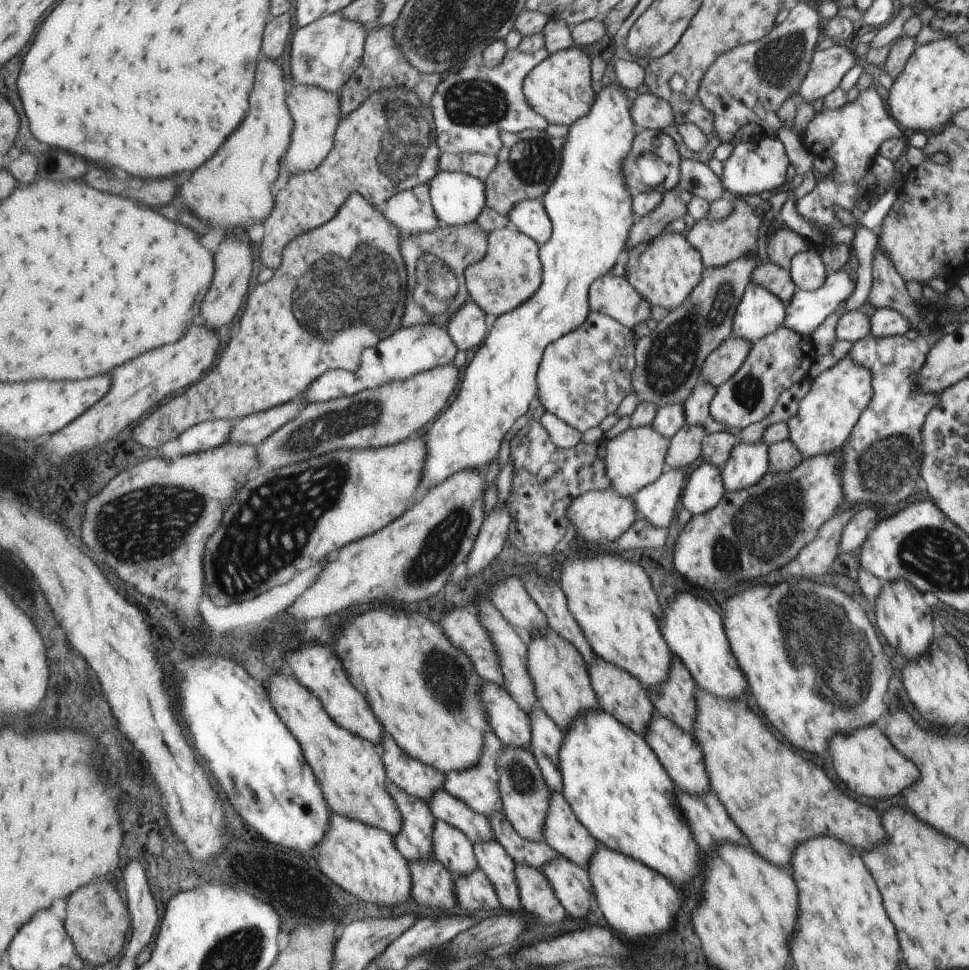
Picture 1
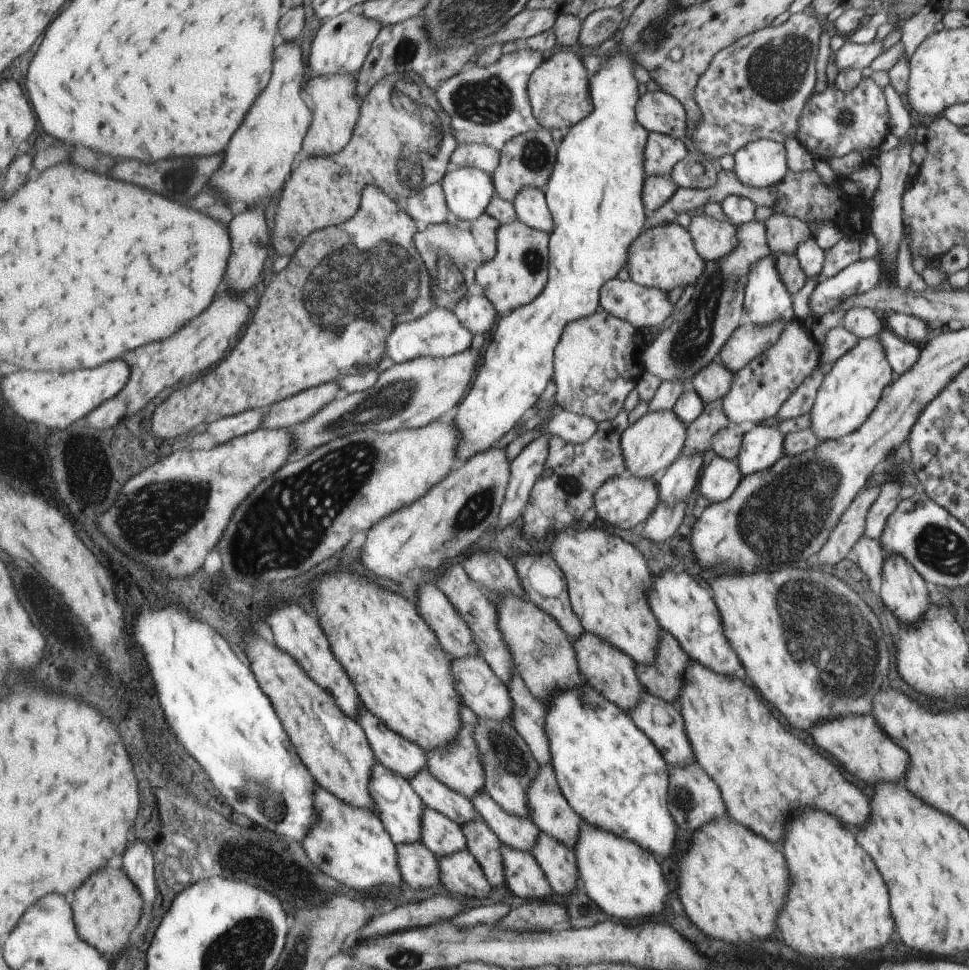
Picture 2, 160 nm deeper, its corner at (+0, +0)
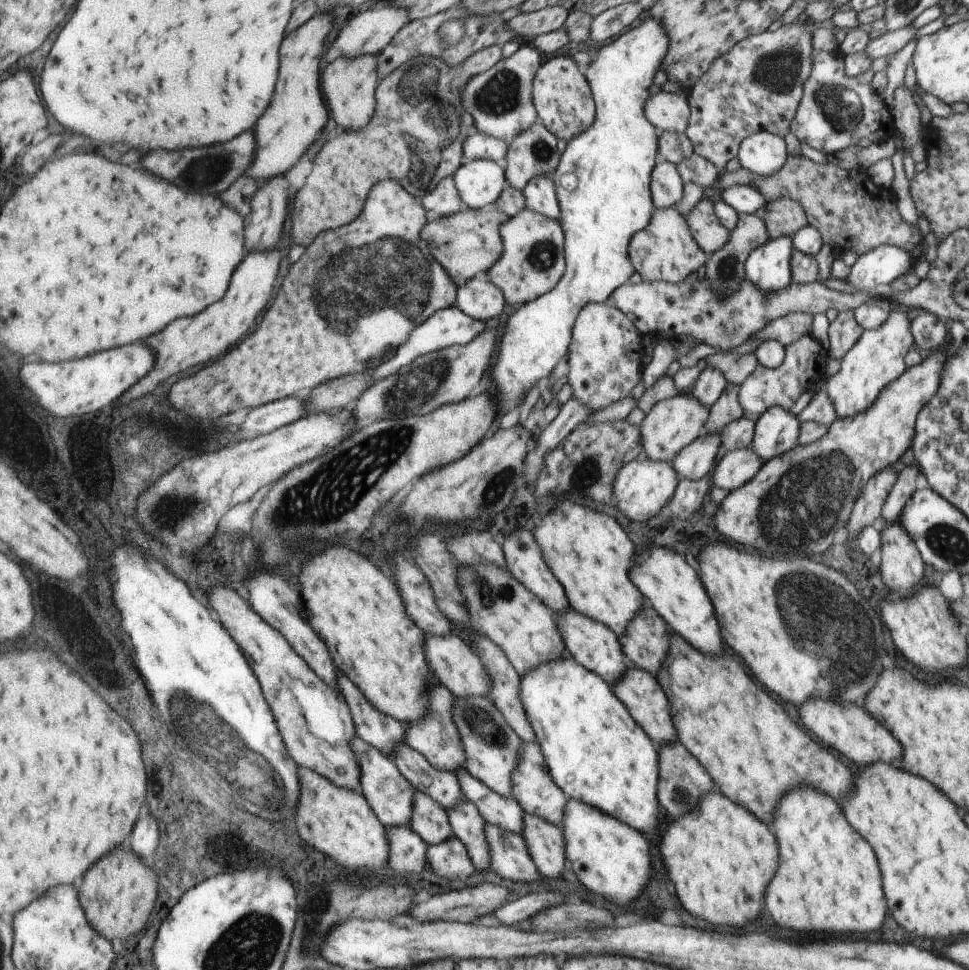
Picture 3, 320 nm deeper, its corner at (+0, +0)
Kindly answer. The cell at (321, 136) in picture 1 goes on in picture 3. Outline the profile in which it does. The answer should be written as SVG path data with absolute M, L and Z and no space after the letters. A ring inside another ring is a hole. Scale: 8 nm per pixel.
M377 55L339 57L328 61L324 72L324 89L338 126L365 128L374 119L378 107L376 92L380 86Z

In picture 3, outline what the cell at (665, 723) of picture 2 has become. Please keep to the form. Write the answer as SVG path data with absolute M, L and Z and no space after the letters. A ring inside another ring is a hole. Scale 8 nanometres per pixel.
M628 663L625 672L613 683L613 690L653 742L657 742L659 746L675 740L676 729L668 710L668 699L665 698L663 688L656 681L656 677Z

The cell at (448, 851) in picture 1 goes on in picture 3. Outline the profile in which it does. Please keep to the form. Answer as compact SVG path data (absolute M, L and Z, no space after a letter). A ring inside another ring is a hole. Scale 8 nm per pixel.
M416 789L410 827L429 845L441 844L455 835L447 810L419 789Z

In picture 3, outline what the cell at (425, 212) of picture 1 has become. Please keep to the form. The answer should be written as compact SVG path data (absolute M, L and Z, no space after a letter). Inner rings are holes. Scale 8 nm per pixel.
M454 176L444 178L435 190L432 190L421 199L429 212L436 212L441 217L448 217L465 207Z

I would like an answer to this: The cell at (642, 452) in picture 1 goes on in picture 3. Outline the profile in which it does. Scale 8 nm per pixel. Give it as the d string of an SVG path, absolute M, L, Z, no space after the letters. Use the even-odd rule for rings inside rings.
M691 394L675 395L656 402L640 422L642 455L654 461L671 461L689 442L705 432L708 406L700 403Z

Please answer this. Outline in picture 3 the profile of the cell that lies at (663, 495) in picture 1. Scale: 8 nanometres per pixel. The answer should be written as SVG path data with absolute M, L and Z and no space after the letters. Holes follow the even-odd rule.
M704 432L681 448L671 460L678 480L682 478L699 480L705 477L707 472L714 468L713 462L715 462L719 445L719 432Z

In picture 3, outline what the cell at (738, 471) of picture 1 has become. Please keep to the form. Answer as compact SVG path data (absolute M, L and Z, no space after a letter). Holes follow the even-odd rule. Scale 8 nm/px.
M775 405L756 420L750 447L765 462L795 447L799 433L798 416Z

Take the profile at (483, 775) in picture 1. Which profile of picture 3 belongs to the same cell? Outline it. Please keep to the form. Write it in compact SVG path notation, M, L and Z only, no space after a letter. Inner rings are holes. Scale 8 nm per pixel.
M437 683L430 690L428 711L422 720L414 723L403 723L406 732L406 743L424 754L433 766L443 770L457 772L461 767L466 768L466 753L457 725L454 723L452 708L456 698L443 684Z

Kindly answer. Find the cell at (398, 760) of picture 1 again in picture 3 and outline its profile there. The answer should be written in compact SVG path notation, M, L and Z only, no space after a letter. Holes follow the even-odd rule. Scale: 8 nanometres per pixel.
M339 674L338 686L352 710L357 734L389 756L394 756L394 746L406 743L404 724L390 714L382 713L345 674Z

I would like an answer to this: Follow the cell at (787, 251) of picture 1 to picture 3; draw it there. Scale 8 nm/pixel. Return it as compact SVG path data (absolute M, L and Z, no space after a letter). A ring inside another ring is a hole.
M776 198L764 206L764 222L769 238L781 235L791 237L806 224L806 216L802 206L791 198Z

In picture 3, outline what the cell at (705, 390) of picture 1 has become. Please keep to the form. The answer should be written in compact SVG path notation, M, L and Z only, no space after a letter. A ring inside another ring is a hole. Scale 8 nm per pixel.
M735 352L716 353L707 355L701 367L711 367L720 370L728 383L739 385L758 365L753 353L736 354Z

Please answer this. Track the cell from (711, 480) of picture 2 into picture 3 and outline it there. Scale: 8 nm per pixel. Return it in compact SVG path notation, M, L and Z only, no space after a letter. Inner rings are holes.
M750 446L727 451L712 470L711 487L732 491L753 478L763 463Z

